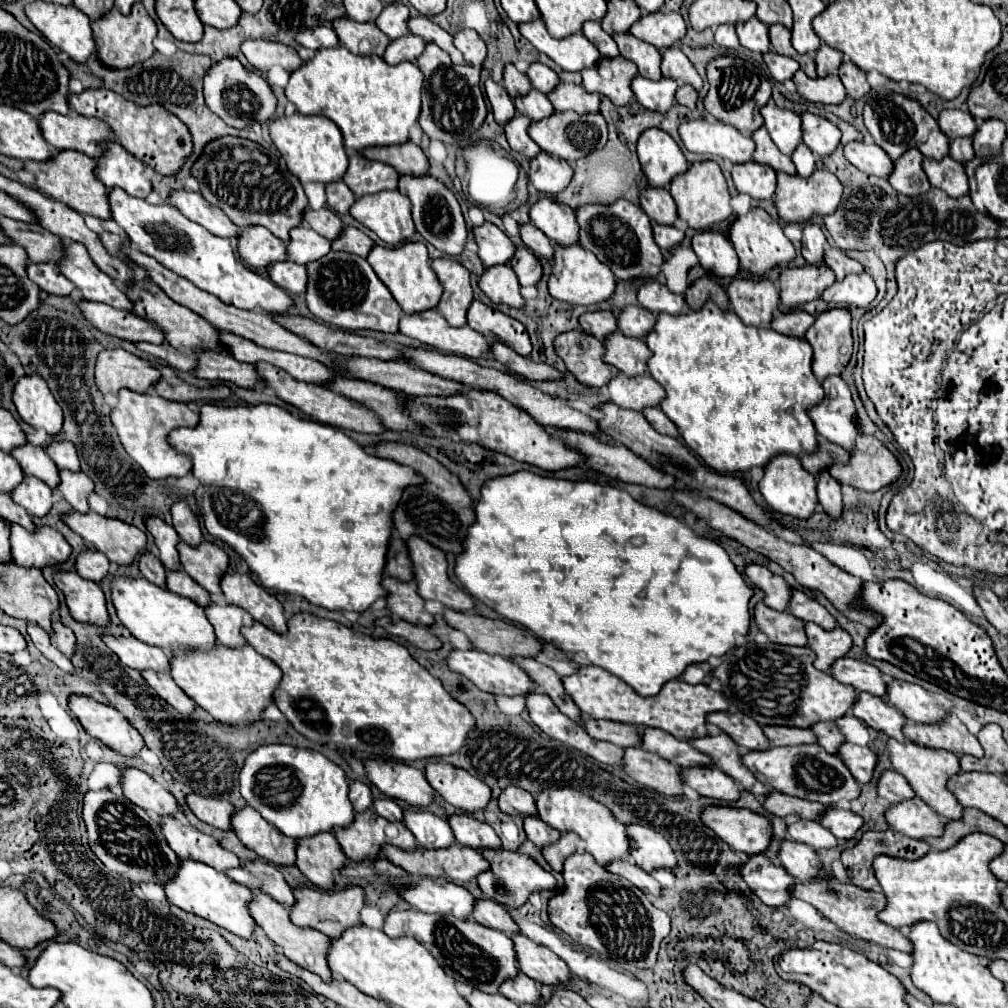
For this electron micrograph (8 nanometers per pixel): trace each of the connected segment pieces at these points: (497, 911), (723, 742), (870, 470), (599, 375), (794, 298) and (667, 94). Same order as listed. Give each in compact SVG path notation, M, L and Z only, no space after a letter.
M488 898L478 900L478 908L474 908L474 920L486 928L500 930L508 936L520 934L518 924L512 920L512 916L506 912L506 908L502 908L500 904L496 904L494 900L488 900Z
M720 732L716 736L702 736L702 738L692 738L688 740L696 750L704 752L706 756L712 758L712 764L716 768L720 768L722 772L726 772L728 776L732 776L736 782L740 782L740 786L748 792L752 792L754 796L762 796L762 794L768 794L768 788L758 782L754 778L754 774L748 772L748 768L740 762L740 750L738 746L734 744L734 740Z
M866 434L858 436L850 464L834 464L834 468L830 468L830 476L840 484L864 492L878 492L896 482L900 474L902 466L894 454L878 438Z
M570 330L554 340L556 354L564 360L566 370L584 386L604 388L618 376L618 368L604 362L604 344L584 330Z
M824 262L804 268L788 268L780 274L780 300L786 308L798 308L818 300L834 284L834 272Z
M642 76L632 80L632 90L638 98L638 102L648 108L648 110L656 110L656 112L668 112L674 104L674 94L676 94L678 84L670 78L662 78L658 82L654 80L646 80Z

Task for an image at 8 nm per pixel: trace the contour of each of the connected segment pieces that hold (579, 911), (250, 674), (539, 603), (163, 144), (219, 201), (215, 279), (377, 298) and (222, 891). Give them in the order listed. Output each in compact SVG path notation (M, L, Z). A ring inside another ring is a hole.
M574 854L566 860L564 892L548 902L550 922L568 934L574 942L592 948L608 962L628 962L636 968L652 968L656 964L660 942L670 932L670 918L666 912L654 908L650 898L634 884L614 876L600 866L590 854Z
M218 644L214 652L178 652L172 656L174 682L206 712L222 724L246 728L262 718L264 710L274 704L274 692L282 682L282 670L248 644L242 648L226 648Z
M520 470L510 476L498 476L488 480L480 490L480 500L476 502L474 512L476 512L476 520L468 526L468 534L462 542L462 552L456 556L456 562L454 562L456 578L470 592L470 596L480 600L488 608L496 610L500 616L526 626L542 642L554 644L572 662L580 666L588 666L588 664L600 666L608 670L610 674L618 676L620 680L624 680L642 696L658 694L662 684L666 680L678 678L688 664L706 662L710 656L724 656L730 648L734 648L736 632L748 634L748 626L750 626L748 602L752 598L752 588L744 582L742 574L734 568L726 550L708 538L700 538L674 516L668 516L656 508L648 508L636 502L624 490L602 486L598 482L588 482L588 480L570 482L562 478L548 478L548 476L538 476L538 474Z
M88 88L82 94L70 94L68 106L82 116L102 118L110 126L116 142L120 142L132 156L144 164L150 164L160 174L174 174L182 166L182 160L192 152L192 138L188 128L160 104L142 108L106 88Z
M236 136L210 140L200 158L192 164L190 172L200 184L200 194L234 220L240 230L250 224L260 224L286 242L290 238L290 228L300 224L302 212L308 206L300 180L286 168L284 160L252 140ZM254 152L258 152L264 160L260 162Z
M122 188L108 190L112 220L128 234L130 242L144 254L156 258L168 270L188 278L198 288L218 296L226 304L234 304L244 310L286 312L292 306L292 298L278 288L272 280L258 276L236 260L230 246L230 238L220 238L208 232L204 226L188 220L174 206L152 206L142 198L132 198Z
M330 252L320 260L306 264L308 286L306 286L306 306L308 310L324 320L346 330L378 330L396 332L402 308L388 292L386 284L376 276L374 268L366 258L354 256L350 252Z
M184 860L182 868L178 870L178 876L174 880L170 880L170 884L164 884L168 902L192 912L204 920L210 920L212 924L226 928L228 932L240 936L240 938L252 938L254 930L256 930L256 922L248 910L250 902L252 902L252 890L248 890L246 886L230 880L228 876L224 876L222 872L194 862L194 860Z

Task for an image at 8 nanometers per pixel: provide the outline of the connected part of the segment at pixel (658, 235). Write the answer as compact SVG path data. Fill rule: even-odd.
M652 224L652 228L654 228L654 240L656 240L656 244L658 244L664 252L674 250L674 248L682 242L682 238L684 238L684 232L678 230L678 228L674 228L674 226Z

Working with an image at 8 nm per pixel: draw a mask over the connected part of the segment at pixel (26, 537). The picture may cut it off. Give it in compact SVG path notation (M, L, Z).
M12 524L10 544L14 564L22 568L56 566L66 562L72 554L72 546L64 540L64 536L46 526L32 534L18 524Z

